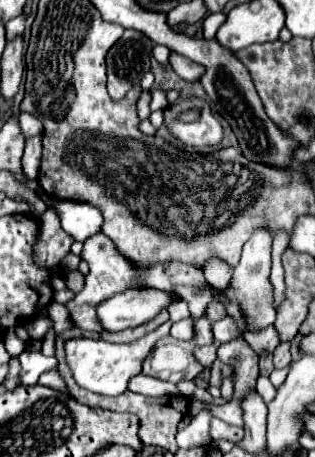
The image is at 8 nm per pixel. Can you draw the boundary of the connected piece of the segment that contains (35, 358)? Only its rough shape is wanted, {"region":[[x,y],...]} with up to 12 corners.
{"region":[[25,351],[21,385],[35,385],[39,375],[57,369],[57,357]]}

